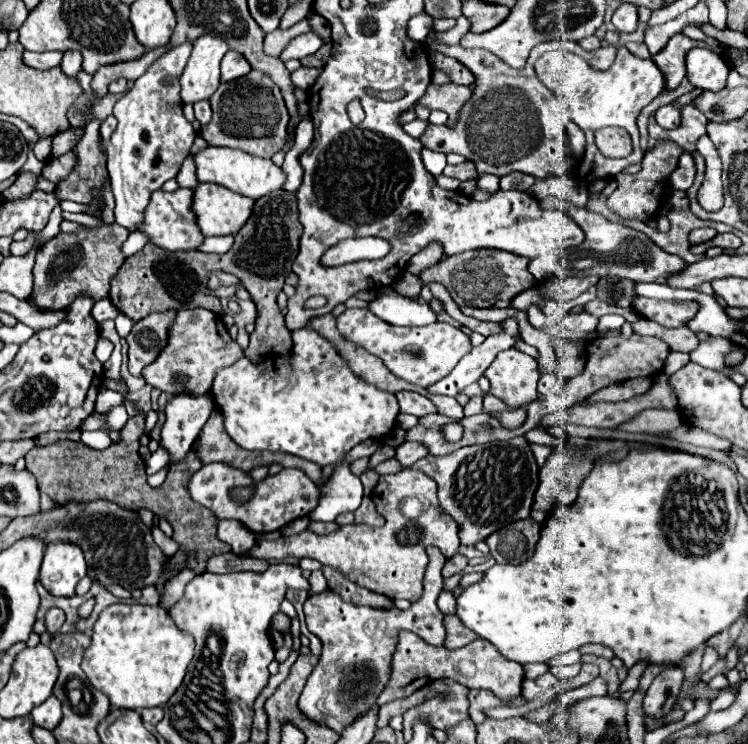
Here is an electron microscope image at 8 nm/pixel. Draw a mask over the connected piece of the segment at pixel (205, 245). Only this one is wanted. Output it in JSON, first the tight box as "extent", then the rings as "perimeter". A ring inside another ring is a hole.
{"extent":[200,236,232,254],"perimeter":[[[218,236],[218,238],[206,238],[200,244],[200,252],[204,254],[226,254],[232,248],[232,236]]]}

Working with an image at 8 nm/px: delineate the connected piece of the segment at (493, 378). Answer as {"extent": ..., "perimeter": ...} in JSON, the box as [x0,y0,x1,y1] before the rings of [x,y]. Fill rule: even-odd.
{"extent":[484,348,538,408],"perimeter":[[[516,348],[500,352],[484,376],[490,380],[490,394],[510,408],[520,408],[538,398],[538,364]]]}

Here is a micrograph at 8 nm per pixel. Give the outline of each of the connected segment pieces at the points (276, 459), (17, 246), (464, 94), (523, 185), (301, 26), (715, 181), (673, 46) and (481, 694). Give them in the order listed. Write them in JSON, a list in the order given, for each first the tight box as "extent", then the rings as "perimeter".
[{"extent":[194,410,322,482],"perimeter":[[[214,410],[214,414],[210,416],[210,420],[204,424],[204,428],[202,428],[202,432],[200,432],[200,436],[198,436],[194,448],[196,448],[196,454],[198,454],[198,458],[200,458],[202,464],[212,464],[212,462],[232,464],[234,468],[240,468],[240,470],[246,472],[246,474],[248,474],[252,468],[256,468],[256,466],[282,464],[284,468],[300,468],[300,470],[304,470],[304,472],[308,474],[308,478],[312,478],[314,482],[318,482],[320,476],[322,476],[322,468],[318,468],[316,464],[312,464],[312,462],[308,462],[308,460],[296,458],[296,456],[292,456],[292,454],[280,454],[280,452],[248,452],[248,450],[236,446],[236,444],[232,442],[232,438],[226,436],[226,432],[224,432],[224,420],[222,420],[222,414],[220,414],[218,410]]]},{"extent":[10,232,34,256],"perimeter":[[[30,232],[28,234],[28,238],[24,240],[24,242],[12,242],[12,246],[10,246],[10,254],[12,256],[26,256],[28,252],[30,252],[30,248],[32,248],[32,244],[34,244],[34,232]]]},{"extent":[418,84,472,124],"perimeter":[[[430,84],[426,94],[422,96],[422,100],[418,104],[438,110],[444,110],[448,114],[448,122],[454,124],[458,120],[460,108],[462,104],[468,102],[468,98],[472,96],[472,90],[468,86],[458,86],[458,84],[446,84],[446,86],[436,86]]]},{"extent":[500,174,536,190],"perimeter":[[[508,174],[508,176],[502,176],[500,178],[500,188],[502,190],[528,190],[532,184],[534,184],[536,178],[532,176],[526,176],[526,174]]]},{"extent":[264,20,310,56],"perimeter":[[[302,20],[302,22],[298,22],[296,26],[288,28],[288,30],[278,28],[272,34],[266,34],[266,38],[264,38],[264,52],[268,56],[280,56],[280,52],[283,51],[292,38],[296,38],[296,36],[300,36],[304,32],[310,32],[308,20]]]},{"extent":[696,136,724,212],"perimeter":[[[702,136],[698,140],[696,150],[704,156],[706,160],[706,178],[698,190],[698,202],[704,210],[708,212],[716,212],[722,208],[724,204],[724,194],[722,194],[722,180],[720,180],[720,172],[722,172],[722,164],[720,164],[720,156],[712,144],[712,140],[708,136]]]},{"extent":[652,34,708,90],"perimeter":[[[676,34],[668,46],[664,50],[660,50],[656,56],[652,56],[654,64],[660,68],[660,72],[664,74],[664,84],[666,88],[664,90],[674,90],[680,86],[682,78],[686,76],[686,66],[684,66],[684,58],[686,58],[686,52],[690,48],[708,48],[704,42],[698,42],[698,40],[690,40],[686,38],[684,34]]]},{"extent":[468,690,504,724],"perimeter":[[[470,690],[468,692],[468,702],[470,702],[469,715],[475,724],[480,724],[488,718],[485,709],[490,708],[490,706],[504,706],[488,690]]]}]

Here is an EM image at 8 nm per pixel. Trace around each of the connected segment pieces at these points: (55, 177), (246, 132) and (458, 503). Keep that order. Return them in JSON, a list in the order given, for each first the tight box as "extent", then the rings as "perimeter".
[{"extent":[42,152,76,184],"perimeter":[[[66,152],[64,156],[60,156],[56,160],[48,160],[46,166],[44,166],[44,170],[42,170],[42,176],[46,180],[58,184],[58,182],[62,182],[70,174],[74,162],[76,162],[76,154],[74,152]]]},{"extent":[198,70,290,158],"perimeter":[[[252,70],[244,78],[220,84],[220,88],[210,98],[210,104],[214,116],[198,132],[208,142],[208,146],[238,148],[258,158],[272,158],[278,150],[284,148],[290,116],[280,88],[276,88],[266,72]]]},{"extent":[412,436,538,546],"perimeter":[[[524,436],[510,442],[464,446],[446,456],[428,454],[412,468],[422,470],[436,480],[440,506],[458,522],[460,542],[464,546],[486,540],[492,532],[510,522],[528,518],[538,488],[538,466]]]}]

